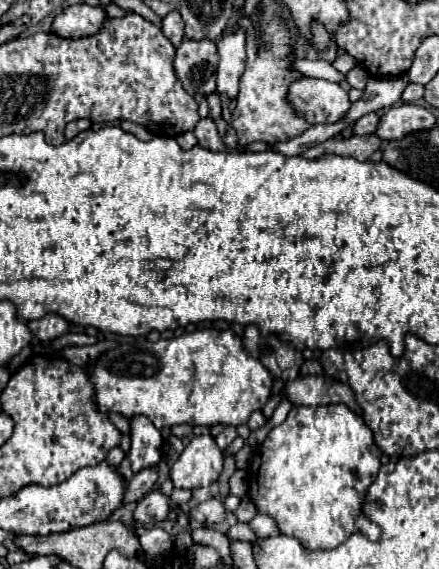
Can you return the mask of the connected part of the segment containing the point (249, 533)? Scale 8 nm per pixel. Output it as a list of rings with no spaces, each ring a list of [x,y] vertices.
[[[241,522],[233,525],[229,529],[227,536],[232,539],[241,539],[244,541],[254,541],[256,539],[256,535],[249,525]]]

